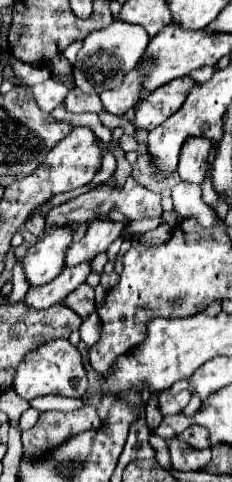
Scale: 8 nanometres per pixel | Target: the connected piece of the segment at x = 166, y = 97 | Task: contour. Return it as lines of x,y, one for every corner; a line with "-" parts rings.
179,77
175,81
169,81
167,85
161,85
147,99
139,101
133,123
139,129
153,129
161,125
165,119
169,119
175,111
181,109
189,89
193,87
195,81
191,77

